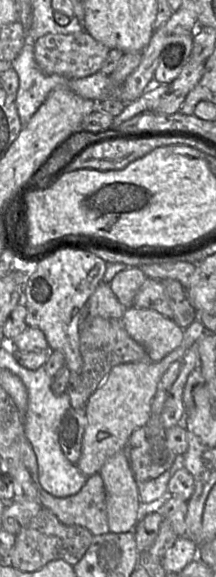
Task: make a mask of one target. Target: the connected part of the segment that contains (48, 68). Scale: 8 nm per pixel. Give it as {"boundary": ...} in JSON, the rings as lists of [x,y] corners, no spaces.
{"boundary":[[[84,29],[70,34],[48,33],[34,43],[34,58],[40,70],[47,75],[58,74],[68,79],[79,79],[98,72],[109,51]]]}

